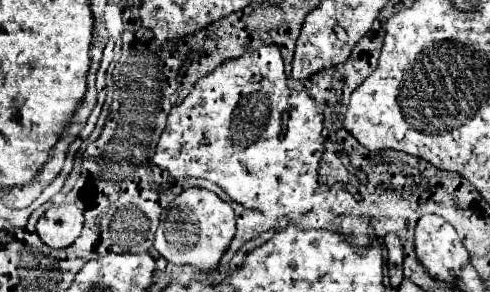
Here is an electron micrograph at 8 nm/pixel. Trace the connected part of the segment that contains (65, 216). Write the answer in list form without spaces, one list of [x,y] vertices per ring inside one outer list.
[[[58,205],[50,207],[36,223],[36,233],[40,239],[54,247],[62,249],[76,241],[82,231],[84,215],[76,205]]]

